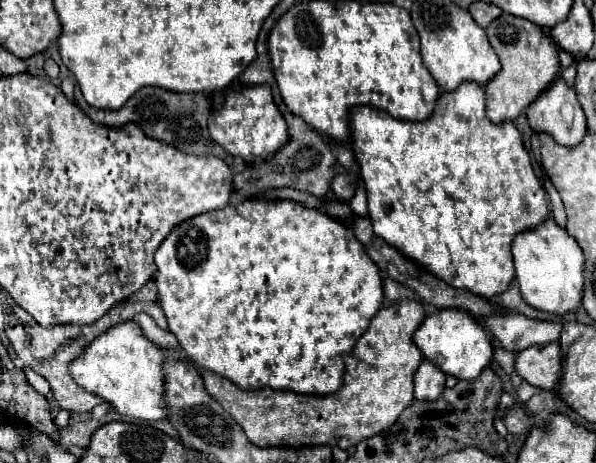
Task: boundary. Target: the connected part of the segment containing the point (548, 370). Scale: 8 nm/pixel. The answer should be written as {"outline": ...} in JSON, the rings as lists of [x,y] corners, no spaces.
{"outline":[[[558,343],[526,347],[516,355],[516,371],[526,373],[526,381],[540,389],[556,389],[562,377],[562,351]]]}

